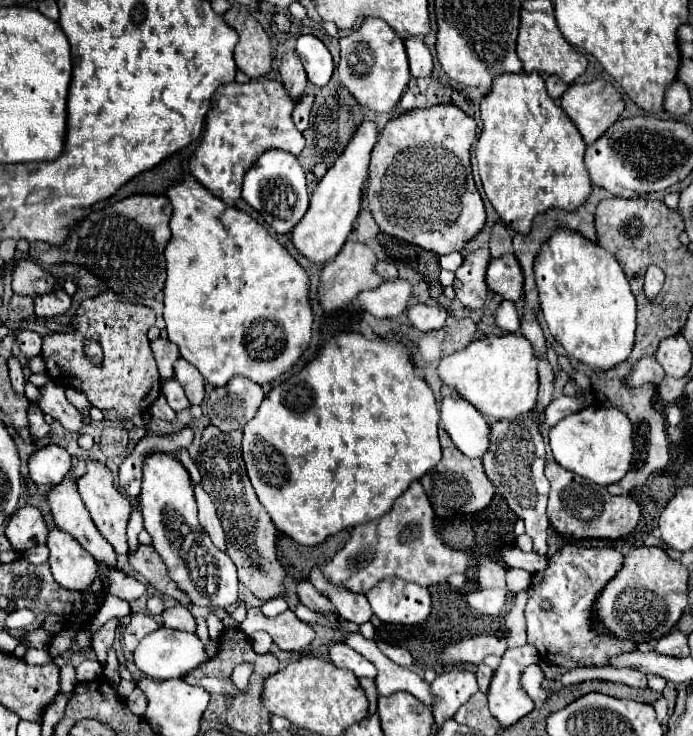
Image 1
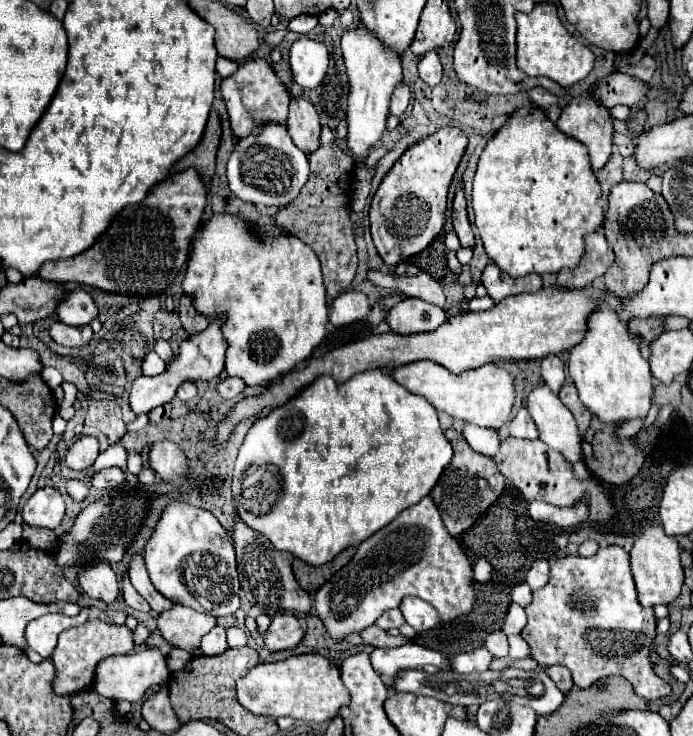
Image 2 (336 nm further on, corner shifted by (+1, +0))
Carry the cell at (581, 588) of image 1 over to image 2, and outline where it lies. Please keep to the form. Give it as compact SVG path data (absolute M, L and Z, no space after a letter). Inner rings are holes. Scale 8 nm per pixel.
M621 546L599 548L595 556L557 558L549 570L547 586L533 590L533 602L525 606L527 626L521 636L531 648L531 656L541 666L561 664L571 670L573 684L589 688L605 676L623 676L645 700L671 694L671 686L653 674L649 648L655 638L655 616L651 608L641 608L631 576L629 554ZM619 632L635 638L599 638L599 634Z

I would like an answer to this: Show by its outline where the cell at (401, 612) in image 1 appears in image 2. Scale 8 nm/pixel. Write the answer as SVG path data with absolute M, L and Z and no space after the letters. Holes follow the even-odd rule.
M415 596L403 598L399 610L403 612L405 622L411 624L417 632L425 632L425 630L433 628L439 622L437 610L431 604L423 602L421 598L415 598Z

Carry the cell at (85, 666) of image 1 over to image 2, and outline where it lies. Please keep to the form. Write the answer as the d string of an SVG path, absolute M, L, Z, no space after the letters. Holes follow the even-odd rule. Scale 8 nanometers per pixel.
M147 648L137 654L127 656L109 656L95 668L95 680L93 689L100 695L111 700L129 700L137 702L143 698L145 690L151 686L161 686L169 680L169 668L165 662L165 656L159 648Z

